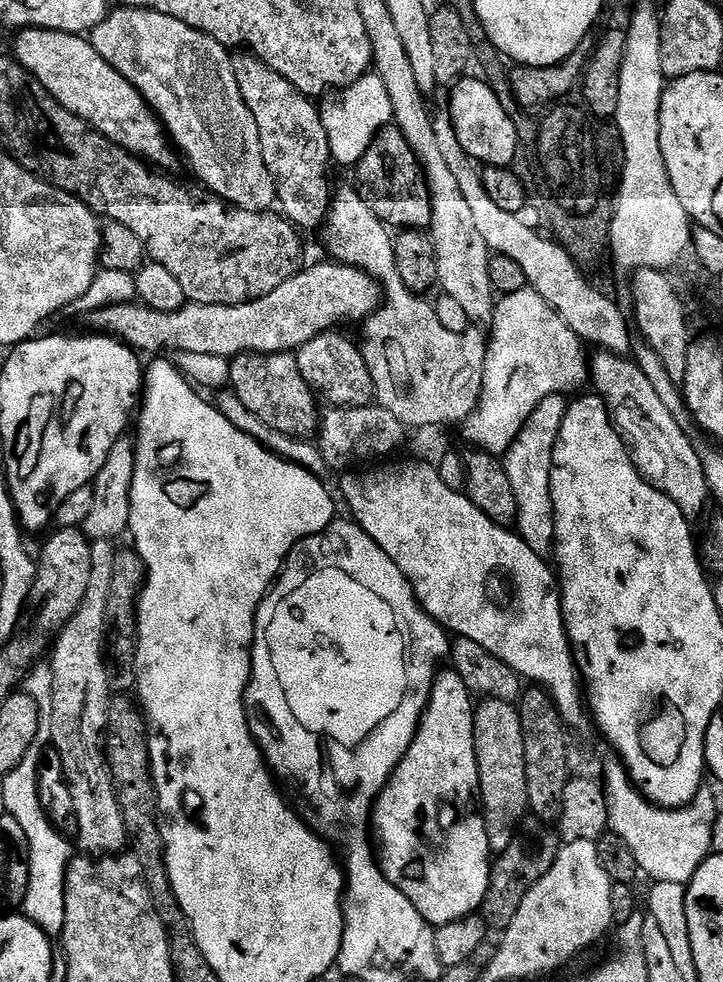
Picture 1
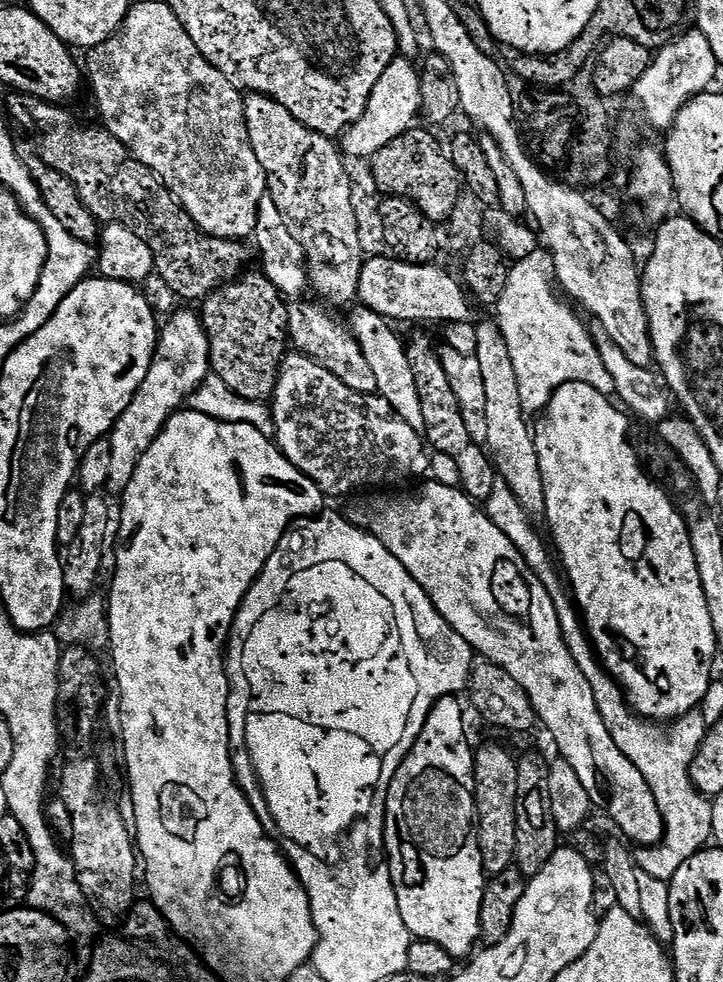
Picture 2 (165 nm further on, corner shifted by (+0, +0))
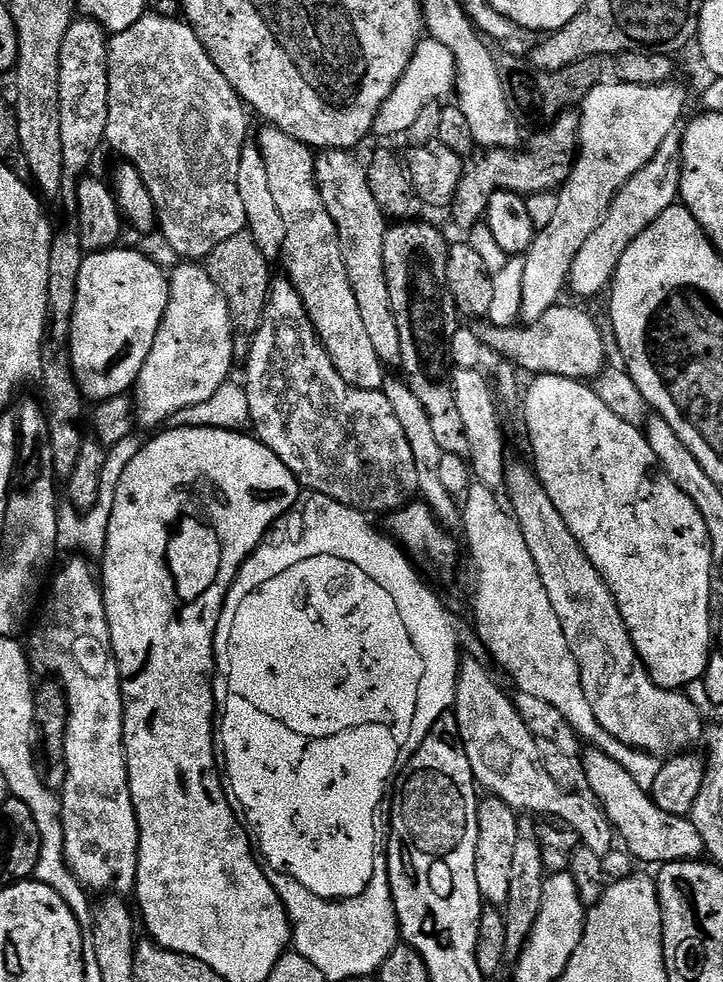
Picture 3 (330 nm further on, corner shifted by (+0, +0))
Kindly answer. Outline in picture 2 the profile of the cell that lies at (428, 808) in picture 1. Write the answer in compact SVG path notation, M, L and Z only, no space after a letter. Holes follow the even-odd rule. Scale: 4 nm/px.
M443 696L437 700L435 706L424 723L422 734L414 742L412 749L406 754L402 766L394 774L388 787L388 801L384 806L384 851L388 853L388 865L396 891L396 910L402 914L408 931L418 940L438 942L454 958L471 957L480 940L480 915L482 914L482 894L486 883L486 873L482 862L480 849L480 829L476 815L476 779L474 778L474 748L468 745L468 732L464 729L464 708L459 704L456 696Z

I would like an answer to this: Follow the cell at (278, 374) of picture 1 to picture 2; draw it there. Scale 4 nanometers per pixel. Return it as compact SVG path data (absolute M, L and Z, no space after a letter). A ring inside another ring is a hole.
M245 271L235 280L227 281L213 290L202 301L202 319L204 331L208 334L208 363L210 372L222 378L231 390L244 399L268 402L276 391L276 380L280 376L280 363L284 361L286 349L289 347L288 338L288 304L285 297L266 278L263 271Z

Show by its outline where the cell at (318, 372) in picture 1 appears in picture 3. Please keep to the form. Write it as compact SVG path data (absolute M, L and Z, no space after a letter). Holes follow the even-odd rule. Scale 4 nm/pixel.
M264 126L261 130L258 147L266 162L270 191L282 214L282 223L286 225L282 260L288 271L285 272L287 279L292 281L296 293L302 298L310 322L316 327L316 335L334 362L334 370L338 370L350 386L367 392L381 391L386 379L386 365L380 361L374 342L370 342L362 323L358 298L354 298L340 249L336 223L320 190L313 149L271 126Z

